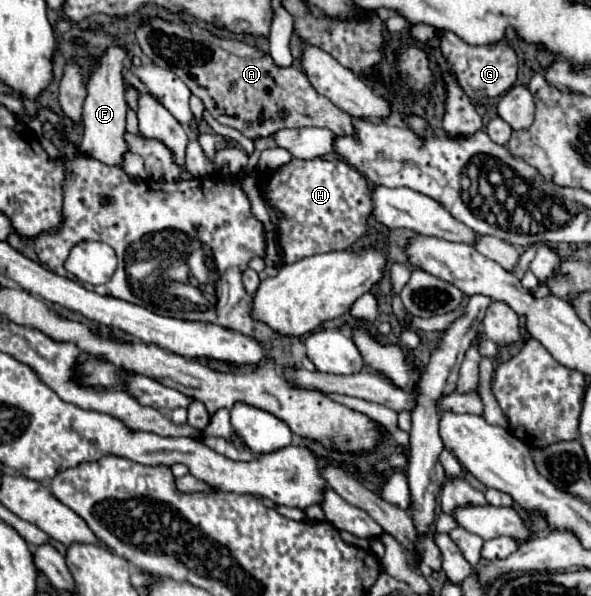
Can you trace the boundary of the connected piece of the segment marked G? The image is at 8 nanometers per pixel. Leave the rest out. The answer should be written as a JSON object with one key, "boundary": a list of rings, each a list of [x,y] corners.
{"boundary":[[[438,30],[440,36],[440,50],[448,66],[454,70],[458,82],[466,90],[466,94],[480,102],[480,98],[496,98],[502,96],[508,88],[516,82],[516,52],[512,46],[508,46],[508,40],[502,38],[488,46],[470,46],[462,38],[458,38],[450,30]]]}

